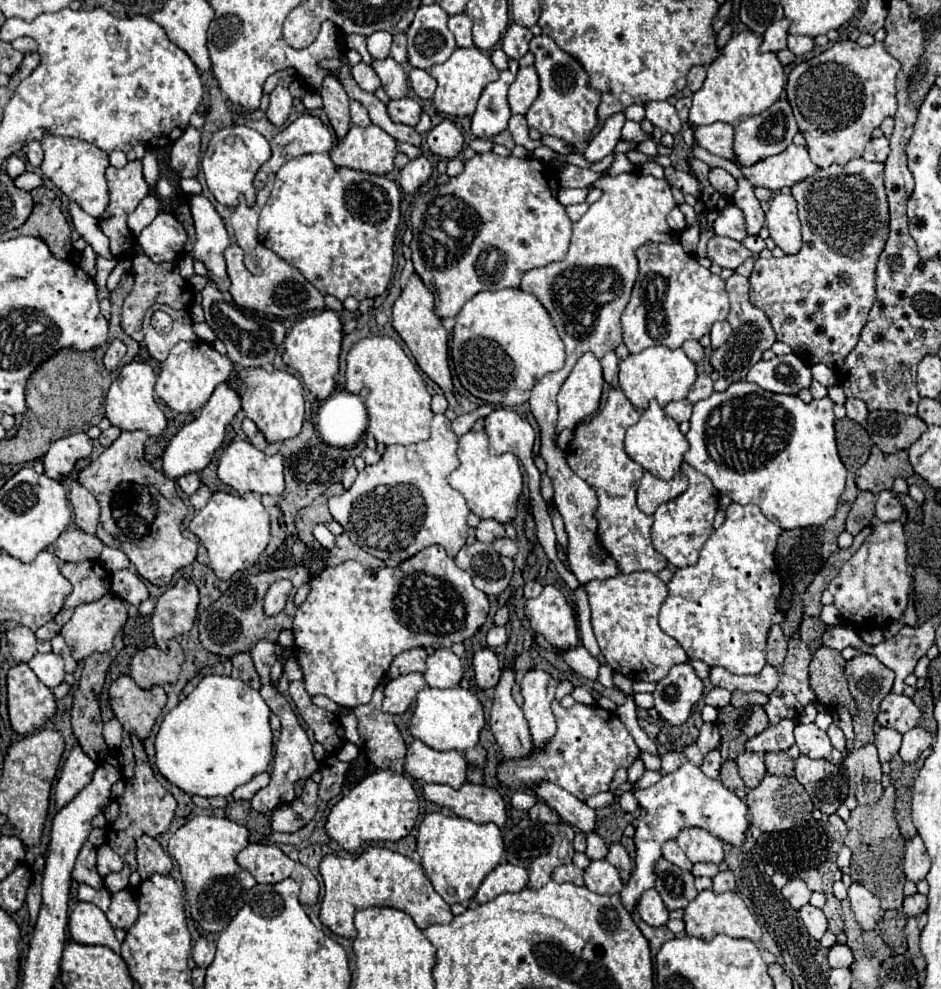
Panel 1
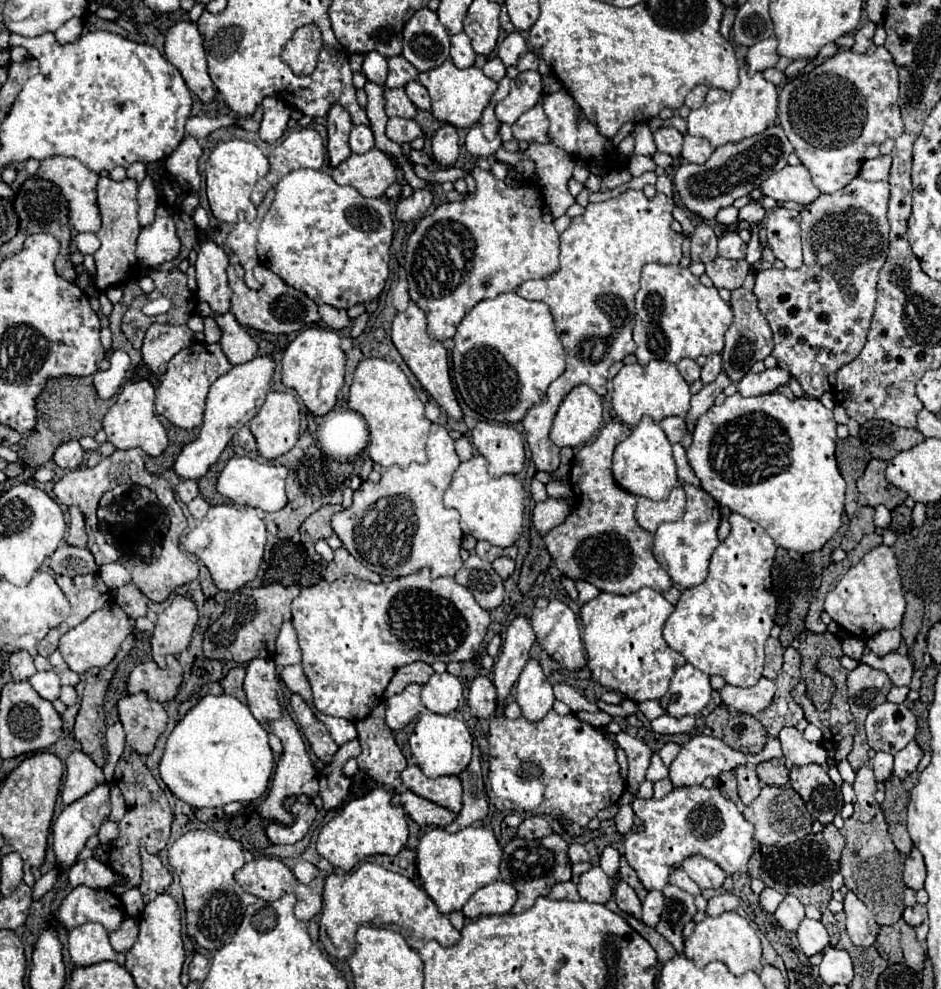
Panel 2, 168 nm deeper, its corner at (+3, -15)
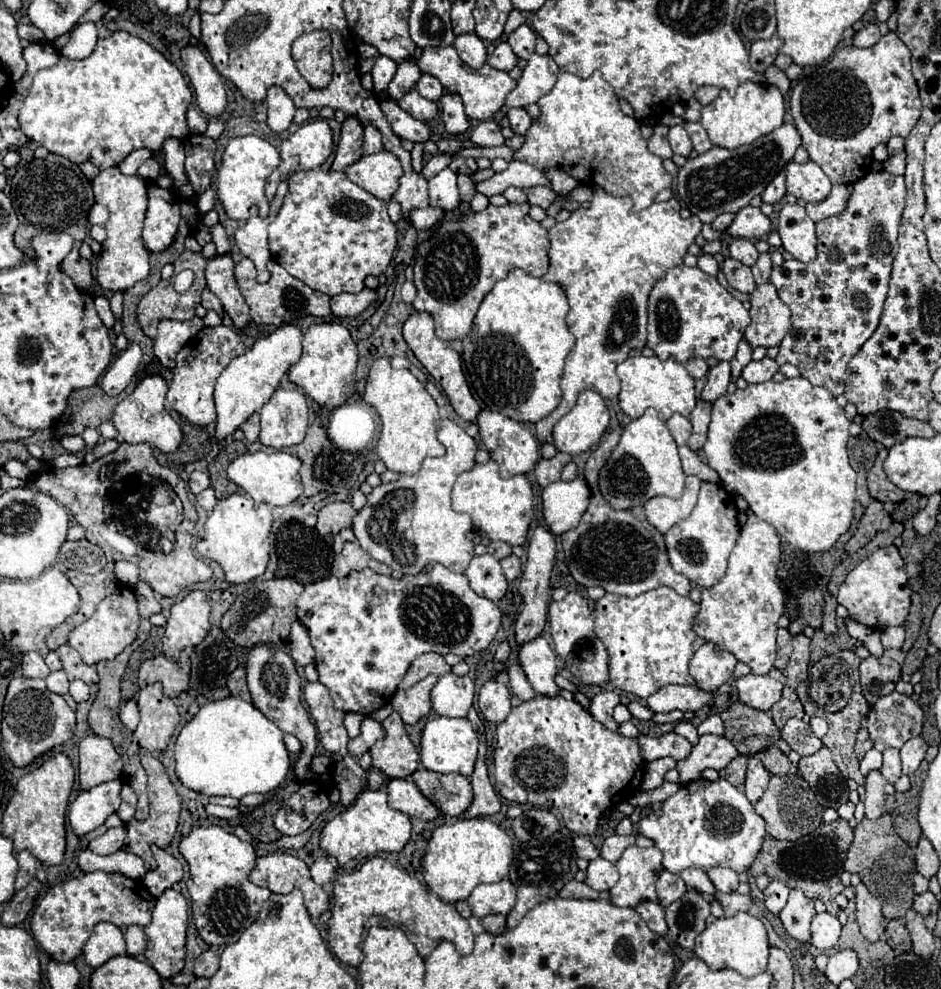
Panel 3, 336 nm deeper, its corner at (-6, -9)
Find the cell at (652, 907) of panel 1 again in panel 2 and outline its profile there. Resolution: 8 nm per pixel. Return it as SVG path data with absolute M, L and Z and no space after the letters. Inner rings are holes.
M658 890L648 892L644 904L642 904L642 922L650 928L658 926L660 920L660 912L662 912L662 904L664 904L664 896Z

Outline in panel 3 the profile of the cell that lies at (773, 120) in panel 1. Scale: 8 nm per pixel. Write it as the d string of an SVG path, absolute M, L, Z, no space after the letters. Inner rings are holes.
M783 124L753 144L735 150L713 146L697 158L689 158L687 164L679 168L677 196L703 224L711 224L717 214L735 214L745 208L753 196L761 194L771 178L775 178L775 174L779 174L779 170L793 158L797 146L801 146L801 136L793 124Z

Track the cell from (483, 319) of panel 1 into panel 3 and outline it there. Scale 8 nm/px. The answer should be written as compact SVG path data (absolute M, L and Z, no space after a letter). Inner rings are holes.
M521 268L509 270L507 278L499 280L493 290L483 298L473 320L473 328L463 340L463 360L473 390L491 410L505 414L515 422L529 424L539 422L557 408L561 400L559 384L565 358L575 344L575 336L565 324L567 312L569 304L563 286L559 286L557 282L545 282L541 278L535 278Z

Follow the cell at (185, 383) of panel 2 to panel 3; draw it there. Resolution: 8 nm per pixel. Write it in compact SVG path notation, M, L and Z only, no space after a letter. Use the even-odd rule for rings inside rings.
M221 324L215 328L203 328L187 346L183 346L183 350L179 350L177 354L177 364L171 370L173 378L169 384L169 392L167 392L167 402L173 406L173 410L177 410L183 418L187 418L191 424L197 426L207 426L211 422L215 422L215 404L213 404L213 386L215 380L219 378L219 374L225 370L225 366L241 356L245 352L245 344L239 338L239 334Z

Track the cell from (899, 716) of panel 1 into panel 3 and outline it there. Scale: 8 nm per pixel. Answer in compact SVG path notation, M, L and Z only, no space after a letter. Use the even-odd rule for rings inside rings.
M899 692L879 698L867 714L867 720L873 748L879 752L885 748L899 750L909 738L919 736L923 730L921 706Z

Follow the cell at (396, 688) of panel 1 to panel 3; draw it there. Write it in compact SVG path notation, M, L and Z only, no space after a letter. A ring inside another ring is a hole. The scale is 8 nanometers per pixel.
M427 676L421 682L417 682L415 686L395 692L395 696L391 698L391 706L395 712L401 714L405 724L415 724L419 718L429 714L431 710L429 694L435 682L437 682L437 676Z

